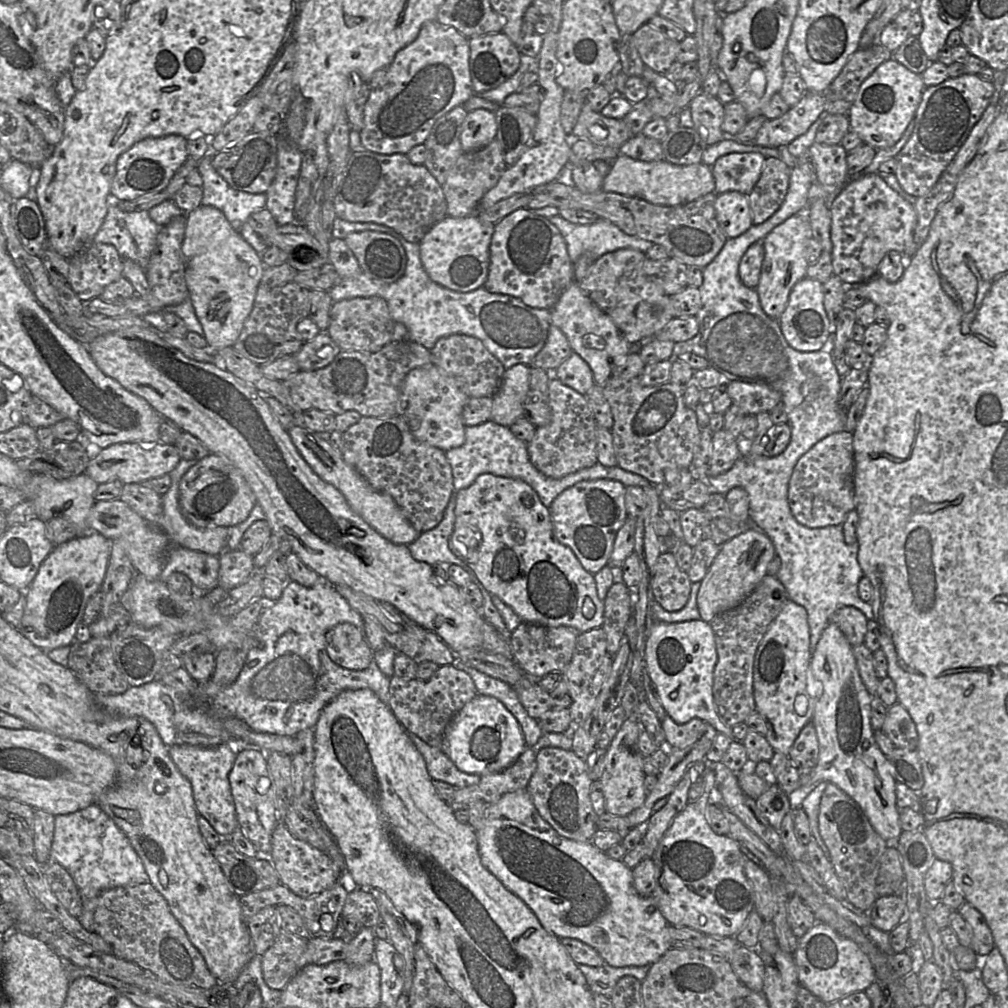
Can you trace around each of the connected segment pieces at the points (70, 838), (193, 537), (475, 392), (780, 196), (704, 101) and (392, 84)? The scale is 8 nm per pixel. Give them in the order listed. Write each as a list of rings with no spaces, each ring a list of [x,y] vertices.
[[[97,804],[70,814],[54,816],[50,862],[63,866],[73,878],[83,901],[82,914],[78,920],[87,931],[93,933],[95,898],[102,891],[149,882],[143,863],[129,839]]]
[[[181,459],[178,465],[170,472],[171,486],[169,490],[162,495],[163,518],[161,528],[165,531],[170,542],[174,546],[181,546],[194,551],[203,552],[214,556],[219,556],[227,548],[230,550],[240,549],[240,543],[243,534],[251,524],[258,520],[265,519],[265,514],[261,506],[256,503],[249,516],[242,523],[233,527],[207,527],[199,528],[191,524],[182,514],[179,503],[179,483],[183,475],[198,461]]]
[[[454,334],[440,338],[430,350],[432,364],[451,376],[469,398],[492,397],[499,387],[505,368],[472,336]]]
[[[765,158],[760,176],[748,194],[752,224],[763,223],[778,210],[788,190],[790,171],[780,159]]]
[[[699,92],[688,106],[693,128],[699,133],[706,147],[719,142],[725,137],[721,130],[724,118],[724,104],[717,97]]]
[[[436,20],[424,23],[417,38],[399,50],[389,66],[376,71],[371,78],[363,127],[359,132],[362,146],[368,151],[391,155],[407,154],[414,146],[424,144],[434,123],[454,107],[463,105],[474,94],[469,56],[469,39],[456,28]]]

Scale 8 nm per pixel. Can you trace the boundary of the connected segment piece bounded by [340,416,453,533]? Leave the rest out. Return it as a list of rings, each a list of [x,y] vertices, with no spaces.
[[[399,416],[362,417],[341,433],[340,451],[344,461],[352,466],[376,491],[390,495],[419,533],[435,528],[443,519],[453,494],[453,476],[445,452],[417,441]]]

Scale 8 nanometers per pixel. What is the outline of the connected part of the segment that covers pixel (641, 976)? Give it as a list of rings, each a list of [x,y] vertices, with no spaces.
[[[604,963],[600,967],[582,964],[578,964],[578,967],[584,975],[588,987],[593,994],[609,997],[619,979],[624,976],[633,976],[642,982],[647,976],[651,965],[613,967]]]

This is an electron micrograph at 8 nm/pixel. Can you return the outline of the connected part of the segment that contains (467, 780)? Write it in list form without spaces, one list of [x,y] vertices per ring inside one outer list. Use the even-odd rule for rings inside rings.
[[[408,733],[413,744],[423,756],[427,771],[432,780],[440,780],[455,788],[477,784],[480,776],[459,770],[440,748],[428,745],[413,733]]]

